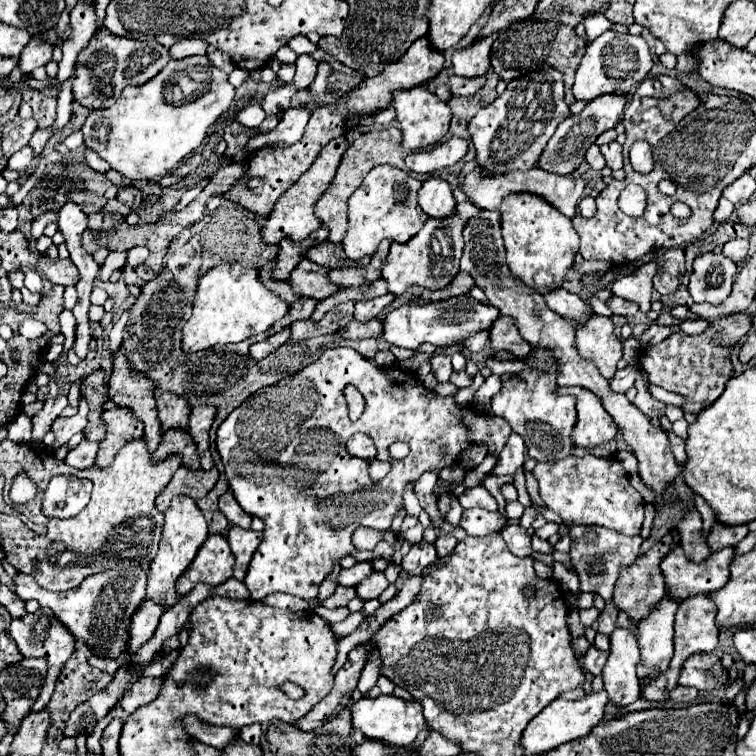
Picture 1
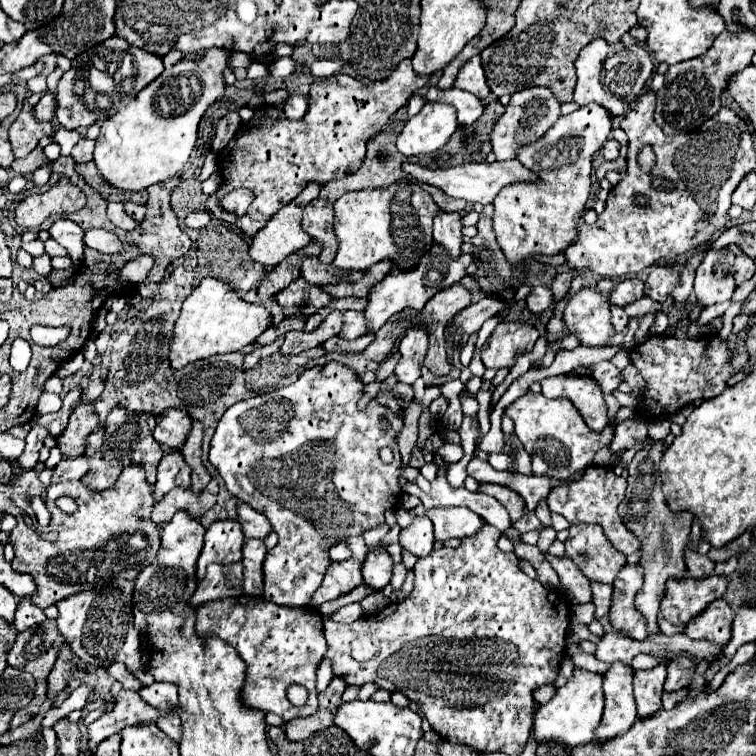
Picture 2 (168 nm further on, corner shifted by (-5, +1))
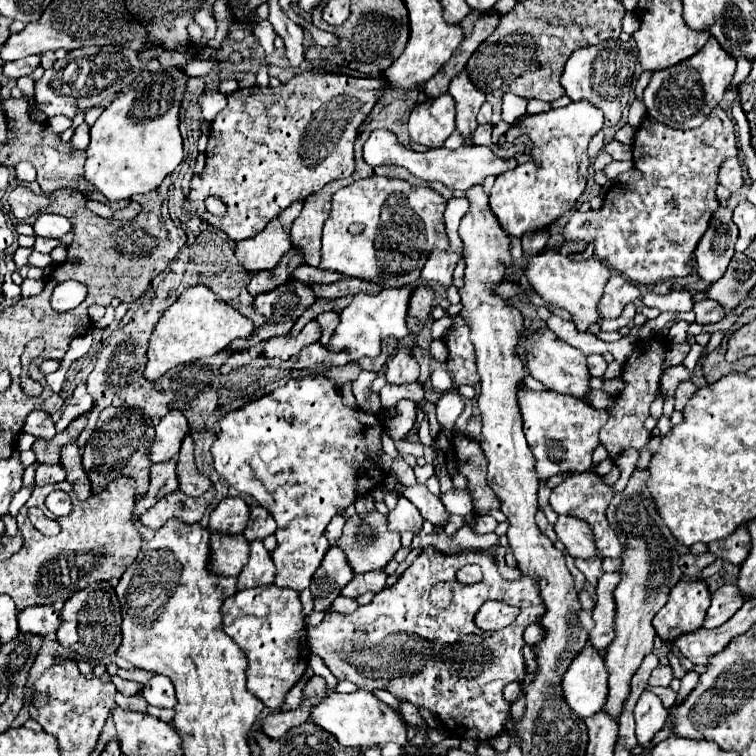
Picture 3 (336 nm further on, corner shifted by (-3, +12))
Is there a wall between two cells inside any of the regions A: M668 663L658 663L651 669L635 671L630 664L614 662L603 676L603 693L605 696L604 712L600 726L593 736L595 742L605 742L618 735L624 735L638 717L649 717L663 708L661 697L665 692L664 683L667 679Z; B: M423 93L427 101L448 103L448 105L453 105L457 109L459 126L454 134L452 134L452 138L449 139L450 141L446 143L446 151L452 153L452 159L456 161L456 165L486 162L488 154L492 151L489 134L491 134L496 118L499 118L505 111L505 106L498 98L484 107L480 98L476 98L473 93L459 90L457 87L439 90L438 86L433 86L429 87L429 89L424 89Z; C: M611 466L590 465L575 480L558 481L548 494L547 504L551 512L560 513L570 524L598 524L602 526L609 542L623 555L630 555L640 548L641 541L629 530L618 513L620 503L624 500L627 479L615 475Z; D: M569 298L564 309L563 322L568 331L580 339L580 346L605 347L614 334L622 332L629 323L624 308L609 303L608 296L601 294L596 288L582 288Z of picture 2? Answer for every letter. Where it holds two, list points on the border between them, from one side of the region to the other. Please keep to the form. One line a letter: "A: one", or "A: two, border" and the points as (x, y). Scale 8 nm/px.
A: two, border (635, 671), (633, 673), (632, 692), (636, 713), (639, 716)
B: two, border (484, 107), (473, 122), (459, 125)
C: one
D: two, border (609, 303), (611, 325), (615, 332)

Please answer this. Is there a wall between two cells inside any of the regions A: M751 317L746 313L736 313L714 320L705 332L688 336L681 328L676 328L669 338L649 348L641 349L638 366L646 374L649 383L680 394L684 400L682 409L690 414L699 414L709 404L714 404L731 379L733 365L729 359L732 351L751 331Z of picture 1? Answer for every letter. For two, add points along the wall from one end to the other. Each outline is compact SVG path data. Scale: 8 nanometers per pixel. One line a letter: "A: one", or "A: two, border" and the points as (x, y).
A: one

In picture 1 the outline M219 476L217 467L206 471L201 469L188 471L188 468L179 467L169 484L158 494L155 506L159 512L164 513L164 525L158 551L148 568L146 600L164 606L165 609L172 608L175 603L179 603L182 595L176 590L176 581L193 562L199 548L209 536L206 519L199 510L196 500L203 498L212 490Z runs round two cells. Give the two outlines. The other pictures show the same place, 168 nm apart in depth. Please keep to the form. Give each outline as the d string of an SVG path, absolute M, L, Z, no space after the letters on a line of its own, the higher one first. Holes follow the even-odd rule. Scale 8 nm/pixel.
M179 467L173 474L169 484L158 494L155 506L159 512L166 512L171 500L175 496L188 496L192 500L199 500L212 490L219 478L217 467L203 471Z
M175 496L167 511L164 512L162 538L155 558L150 562L148 568L146 600L164 606L165 609L172 608L175 603L179 603L182 595L178 594L176 590L176 581L193 562L199 548L205 543L208 536L208 525L196 500L192 500L188 496Z

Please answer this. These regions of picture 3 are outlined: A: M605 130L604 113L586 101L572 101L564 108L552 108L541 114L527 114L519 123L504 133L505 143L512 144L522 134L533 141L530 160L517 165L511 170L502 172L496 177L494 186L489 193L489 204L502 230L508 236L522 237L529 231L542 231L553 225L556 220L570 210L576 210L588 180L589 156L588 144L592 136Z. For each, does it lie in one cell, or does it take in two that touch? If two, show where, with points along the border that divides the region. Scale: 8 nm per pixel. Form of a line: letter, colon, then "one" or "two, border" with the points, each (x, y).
A: one

